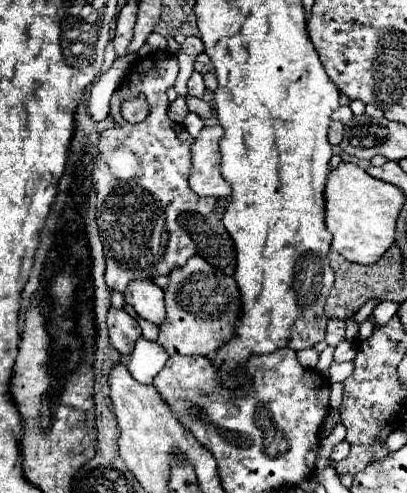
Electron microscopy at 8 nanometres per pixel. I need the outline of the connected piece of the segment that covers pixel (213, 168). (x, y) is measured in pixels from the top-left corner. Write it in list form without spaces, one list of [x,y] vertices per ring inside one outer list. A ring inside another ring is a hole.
[[[205,126],[193,144],[193,170],[189,178],[189,186],[199,196],[229,196],[231,184],[221,174],[221,154],[219,142],[223,138],[223,128]]]

